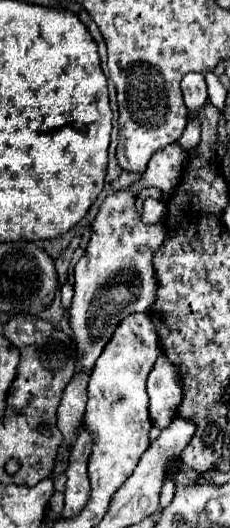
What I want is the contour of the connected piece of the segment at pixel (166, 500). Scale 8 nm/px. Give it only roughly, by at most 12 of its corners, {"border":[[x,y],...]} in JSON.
{"border":[[169,479],[164,482],[159,504],[161,508],[170,504],[175,494],[175,485]]}

